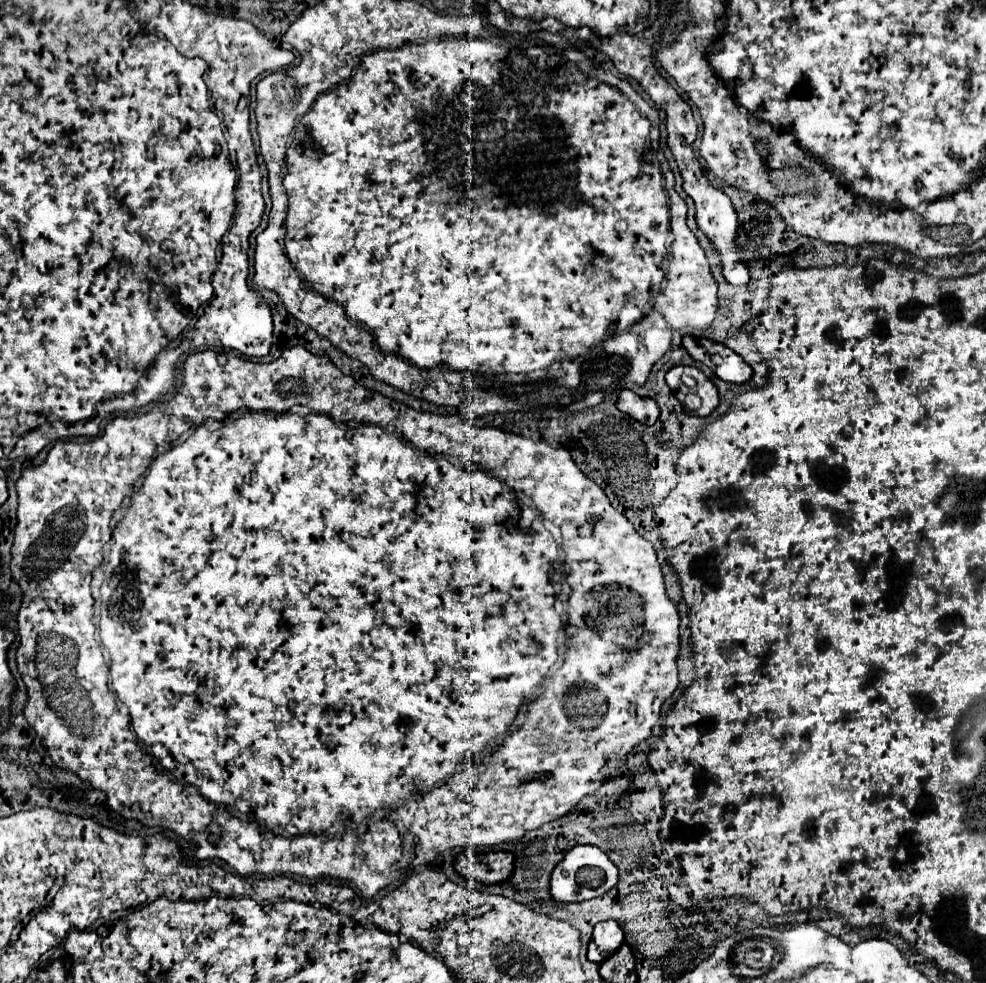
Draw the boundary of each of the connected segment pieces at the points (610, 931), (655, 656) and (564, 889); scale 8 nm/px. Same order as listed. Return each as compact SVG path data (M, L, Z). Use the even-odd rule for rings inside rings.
M615 920L599 922L593 930L587 958L591 962L601 964L603 960L607 960L607 956L613 956L621 946L623 946L623 930L619 928L619 924Z
M297 344L297 345L293 345L293 348L287 348L287 350L283 350L283 354L281 354L281 356L279 356L279 358L277 358L277 360L273 360L273 362L269 362L269 364L259 364L259 362L251 362L251 360L243 360L243 358L239 358L239 356L229 356L229 360L227 360L227 364L219 364L219 360L217 360L217 354L215 354L215 352L213 352L213 350L205 350L205 352L197 352L197 354L191 354L191 356L187 356L187 358L185 358L185 362L183 362L183 368L181 368L181 372L183 372L183 384L181 384L181 388L179 388L179 390L177 390L177 394L175 394L175 396L173 396L173 398L169 398L169 400L167 400L167 402L165 402L165 404L163 404L163 406L155 406L155 408L153 408L153 410L149 410L149 412L147 412L147 414L143 414L143 416L133 416L133 418L131 418L131 416L117 416L117 418L115 418L115 420L113 420L113 422L109 422L109 424L107 424L107 426L105 426L105 428L103 428L103 432L101 432L101 436L99 436L99 438L95 438L95 440L91 440L91 442L85 442L85 444L75 444L75 442L57 442L57 444L55 444L55 448L51 448L51 450L49 450L49 456L47 456L47 460L45 460L45 464L41 464L41 466L37 466L37 468L29 468L29 470L25 470L25 472L23 472L23 474L21 474L21 478L19 478L19 480L17 480L17 484L15 484L15 486L17 486L17 496L19 496L19 508L17 508L17 518L19 518L19 522L17 522L17 528L15 528L15 542L13 542L13 548L11 548L11 554L13 554L13 560L11 560L11 572L13 572L13 578L15 578L15 580L17 580L17 582L19 582L19 586L21 586L21 588L23 588L23 592L25 592L25 596L23 596L23 604L21 604L21 608L19 608L19 616L17 616L17 624L19 624L19 636L21 636L21 644L19 644L19 650L17 650L17 668L19 668L19 674L21 674L21 678L23 678L23 682L25 682L25 686L27 686L27 692L29 692L29 702L27 702L27 706L25 706L25 718L27 718L27 722L29 722L29 726L31 726L31 728L33 728L33 730L35 730L35 732L37 732L37 736L39 736L39 738L41 738L41 740L43 740L43 742L45 742L45 746L47 746L47 750L49 750L49 756L51 756L51 758L53 758L53 762L55 762L55 764L57 764L57 768L61 768L61 770L71 770L71 772L75 772L75 774L77 774L77 776L79 776L79 778L81 778L81 780L85 780L85 782L89 782L89 784L91 784L91 786L95 786L95 788L99 788L99 790L103 790L103 792L105 792L105 794L107 794L107 804L109 804L109 806L111 806L111 808L113 808L113 810L115 810L115 812L119 812L119 814L121 814L121 816L125 816L125 818L135 818L135 820L139 820L139 822L143 822L143 824L147 824L147 826L161 826L161 828L167 828L167 830L173 830L173 832L177 832L177 834L179 834L179 836L181 836L181 838L187 838L187 840L193 840L193 842L195 842L195 844L197 844L197 850L195 850L195 858L197 858L197 860L211 860L211 858L221 858L221 860L223 860L223 862L227 862L227 864L229 864L229 866L233 866L233 868L235 868L235 870L237 870L237 872L239 872L239 874L241 874L241 876L247 876L247 874L299 874L299 876L307 876L307 878L317 878L317 876L335 876L335 878L341 878L341 880L347 880L347 882L353 882L353 884L355 884L355 886L357 886L357 888L359 888L359 890L361 890L361 894L363 894L363 896L365 896L365 898L371 898L371 896L375 896L375 894L377 894L377 892L379 892L379 890L381 890L381 888L385 888L385 887L386 887L386 886L388 886L388 885L389 885L389 884L390 884L390 883L392 883L392 882L393 882L393 881L395 881L395 880L398 880L398 879L399 879L399 878L400 878L400 876L401 876L401 874L402 874L402 873L404 873L404 872L405 872L405 870L406 870L406 869L408 869L408 868L409 868L409 867L410 867L410 869L413 869L413 868L415 868L415 867L416 867L416 866L419 866L419 865L426 865L426 864L431 864L431 863L433 863L433 862L434 862L434 861L435 861L435 860L436 860L436 858L437 858L437 856L438 856L438 855L439 855L439 854L440 854L440 853L442 853L442 852L445 852L445 850L449 850L449 848L455 848L455 847L461 847L461 848L466 848L466 847L468 847L468 846L471 846L471 847L474 847L474 846L481 846L481 844L483 844L483 846L487 846L487 847L490 847L490 846L495 846L495 844L499 844L499 842L507 842L507 840L515 840L515 838L521 838L521 836L523 836L523 834L525 834L525 832L529 832L529 830L535 830L535 828L539 828L539 826L543 826L543 824L545 824L545 822L551 822L551 820L555 820L555 818L561 818L561 816L565 816L565 814L567 814L567 812L569 812L569 810L571 810L571 808L573 808L573 806L575 806L575 804L577 804L577 802L579 802L579 800L581 800L581 798L583 798L583 796L587 796L587 794L591 794L591 792L595 792L595 790L597 790L597 788L599 788L599 786L601 786L601 784L603 784L603 782L605 782L605 780L607 780L607 764L609 764L609 762L611 762L611 760L613 760L613 762L621 762L621 760L625 760L625 756L627 756L627 754L629 754L629 752L631 752L631 748L633 748L633 746L635 746L635 744L639 744L639 742L643 742L643 740L645 740L645 738L649 738L649 736L651 736L651 730L653 730L653 726L655 726L655 724L657 724L657 722L659 722L659 710L661 710L661 704L663 704L663 702L665 702L665 700L667 700L667 698L669 698L669 696L671 696L671 694L673 694L673 692L675 692L675 690L677 690L677 686L679 686L679 680L677 680L677 654L679 654L679 612L677 612L677 608L675 608L675 604L673 604L673 602L671 602L671 600L669 600L669 598L667 598L667 594L665 594L665 586L663 586L663 574L661 574L661 566L659 566L659 562L657 562L657 554L655 554L655 550L653 550L653 546L651 546L651 544L649 544L649 542L647 542L647 540L645 540L645 538L643 538L643 536L639 536L639 534L637 534L637 532L635 532L635 528L633 528L633 524L631 524L631 522L629 522L629 520L627 520L627 518L625 518L625 516L623 516L623 514L621 514L621 512L617 512L617 510L615 510L615 508L613 508L613 506L611 506L611 502L609 502L609 498L607 498L607 496L605 496L605 492L603 492L603 490L601 490L601 488L599 488L599 486L597 486L597 484L595 484L595 482L593 482L593 480L589 480L589 478L587 478L587 476L585 476L585 474L583 474L583 472L581 472L581 470L579 470L579 468L577 468L577 466L575 466L575 462L573 462L573 460L571 460L571 456L569 456L569 452L567 452L567 450L563 450L563 448L551 448L551 446L549 446L549 444L545 444L545 442L533 442L533 440L531 440L531 438L523 438L523 436L519 436L519 434L511 434L511 432L503 432L503 430L499 430L499 428L475 428L475 426L471 426L471 424L467 424L467 422L463 422L463 420L461 420L461 418L459 418L459 416L437 416L437 414L429 414L429 412L417 412L417 410L413 410L413 408L407 408L407 406L405 406L405 404L401 404L401 402L395 402L395 400L391 400L391 398L387 398L387 396L383 396L383 394L379 394L379 392L373 392L373 390L367 390L367 388L365 388L365 386L361 386L361 384L357 384L357 382L355 382L355 378L353 378L353 376L347 376L347 374L343 374L343 372L341 372L341 370L339 370L339 368L337 368L337 366L333 366L333 364L331 364L331 360L329 360L329 358L327 358L327 356L317 356L317 355L314 355L314 354L311 354L311 352L307 352L307 350L305 350L305 348L303 348L303 346L301 346L301 345L299 345L299 344ZM295 404L301 404L301 406L307 406L307 408L309 408L309 410L313 410L313 412L323 412L323 414L307 414L307 416L297 416L297 414L279 414L279 412L287 412L287 410L289 410L289 408L291 408L291 406L295 406ZM239 408L249 408L249 410L255 410L255 412L247 412L247 414L245 414L245 416L243 416L243 418L239 418L239 420L235 420L235 422L229 422L229 424L223 424L223 426L221 426L221 428L219 428L219 430L215 430L215 432L211 432L211 430L209 430L209 428L207 428L207 426L199 426L199 424L203 424L203 422L205 422L205 420L207 420L207 418L213 418L213 420L217 420L217 422L223 422L223 420L225 420L225 418L227 418L227 416L229 416L229 414L231 414L231 412L235 412L235 410L239 410ZM351 421L353 421L353 422L357 422L357 424L361 424L361 426L357 426L357 428L341 428L341 426L337 426L337 424L335 424L335 422L336 422L336 423L345 423L345 424L348 424L348 423L349 423L349 422L351 422ZM193 426L199 426L199 428L197 428L197 430L195 430L195 432L193 432L193 434L191 434L191 436L189 436L189 438L187 438L187 440L185 440L185 442L181 442L181 444L177 444L177 446L175 446L175 448L173 448L173 450L169 450L169 448L171 448L171 446L167 446L167 444L173 444L173 442L175 442L175 440L179 440L179 438L181 438L181 434L183 434L183 432L187 432L187 430L189 430L189 428L193 428ZM147 466L149 466L149 474L147 474L147 476L145 476L145 484L143 484L143 488L141 488L141 490L139 490L139 492L133 492L133 486L135 486L135 482L137 482L137 480L139 480L139 478L141 478L141 476L143 476L143 472L145 472L145 470L147 470ZM129 492L133 492L133 498L131 498L131 500L133 500L133 504L131 504L131 508L129 508L129 510L127 510L127 514L125 514L125 516L123 516L123 520L121 520L121 522L119 522L119 524L117 524L117 528L115 528L115 532L113 532L113 541L112 541L112 538L111 538L111 518L113 518L113 514L115 514L115 512L117 512L117 510L119 510L119 506L121 506L121 504L123 504L123 500L125 500L125 498L127 498L127 496L129 496ZM544 518L545 518L545 520L553 520L553 522L557 522L557 526L559 526L559 528L561 528L561 534L563 534L563 550L562 550L562 548L561 548L561 546L560 546L560 543L559 543L559 542L558 542L558 539L557 539L557 538L558 538L558 537L559 537L559 535L556 535L556 534L551 534L551 533L550 533L550 531L548 531L548 529L546 529L546 527L549 527L549 523L548 523L548 524L547 524L547 523L546 523L546 522L545 522L545 521L544 521ZM587 594L615 594L615 596L613 596L613 598L611 598L611 606L609 606L609 628L611 628L611 632L613 632L613 634L611 634L611 636L609 636L609 638L603 638L603 606L599 606L599 604L595 604L595 606L593 606L593 604L591 604L591 606L587 606L587 602L585 602L585 600L587 600ZM111 690L113 690L113 692L115 692L115 696L117 696L117 700L119 700L119 702L123 702L123 704L127 704L127 708L129 708L129 712L131 712L131 716L129 716L129 712L127 712L127 708L125 708L125 706L123 706L123 704L117 704L117 700L115 700L115 696L113 696L113 692L111 692ZM137 738L139 738L139 740L141 740L141 742L143 742L143 744L145 744L145 746L147 746L147 750L149 750L149 752L151 752L151 754L153 754L153 756L155 756L155 758L157 758L157 760L159 760L159 762L161 762L161 766L163 766L163 768L165 768L165 770L169 770L169 772L171 772L171 774L173 774L173 776L175 776L175 778L177 778L177 780L183 780L183 782L187 782L187 784L179 784L179 782L177 782L177 780L171 780L171 778L169 778L169 776L167 776L167 772L163 772L163 770L161 770L161 768L159 768L159 766L157 766L157 764L155 764L155 760L153 760L153 758L151 758L151 756L149 756L149 754L147 754L147 752L145 752L145 748L143 748L143 746L141 746L141 744L139 744L139 740L137 740ZM217 804L223 804L223 806L233 806L233 808L237 808L237 810L239 810L239 812L243 812L243 814L251 814L251 816L253 816L253 818L255 818L255 820L259 820L259 822L263 822L263 824L265 824L265 826L267 826L267 828L269 828L269 830L275 830L275 832L287 832L287 834L291 834L291 836L279 836L279 834L273 834L273 832L267 832L267 830L263 830L263 828L261 828L261 826L259 826L259 824L255 824L255 822L245 822L245 820L239 820L239 818L237 818L237 816L233 816L233 814L231 814L231 810L223 810L223 806L217 806ZM392 810L413 810L413 814L407 814L407 816L385 816L385 814L386 814L386 813L387 813L387 812L389 812L389 811L392 811ZM369 816L383 816L383 818L379 818L379 820L369 820L369 822L367 822L367 826L365 826L365 830L363 830L363 832L357 832L357 830L351 830L351 832L345 832L345 830L349 830L349 828L355 828L355 826L357 826L357 824L361 824L361 822L363 822L363 820L365 820L365 818L369 818ZM397 820L400 820L400 821L401 821L401 822L402 822L402 823L403 823L403 826L405 826L405 827L407 827L407 828L408 828L408 829L409 829L409 830L410 830L410 831L411 831L411 832L412 832L412 833L413 833L413 836L415 836L415 838L414 838L414 839L413 839L413 842L414 842L414 843L413 843L413 846L412 846L412 847L413 847L413 848L411 848L411 850L407 850L407 849L403 849L403 841L402 841L402 836L401 836L401 848L387 848L387 832L395 832L395 830L397 830ZM295 834L327 834L327 836L295 836Z
M575 846L551 872L549 894L557 902L583 902L609 892L617 884L617 868L597 846Z

